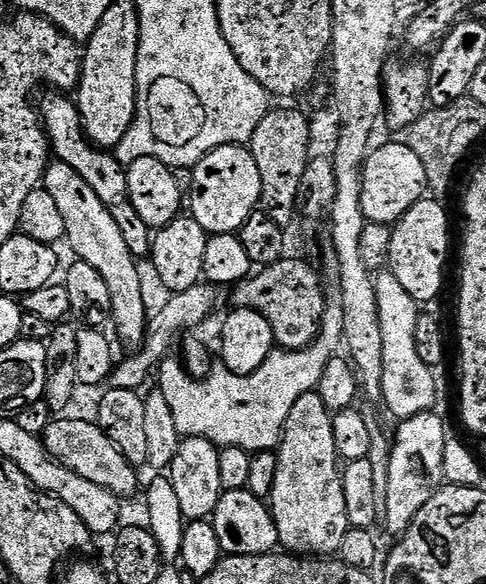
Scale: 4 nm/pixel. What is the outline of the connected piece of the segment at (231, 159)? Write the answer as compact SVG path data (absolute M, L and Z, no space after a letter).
M227 144L221 148L215 148L210 154L206 154L191 169L192 196L190 192L190 215L198 221L210 234L236 234L251 218L252 214L261 207L264 195L262 174L258 170L258 162L253 158L247 147L238 144Z

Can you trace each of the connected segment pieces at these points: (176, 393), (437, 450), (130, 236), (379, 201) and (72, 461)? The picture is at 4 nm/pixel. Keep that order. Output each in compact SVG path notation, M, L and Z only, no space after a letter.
M339 317L329 319L328 325L321 331L320 337L303 350L275 349L268 360L249 376L239 376L236 372L223 371L211 373L204 379L190 375L185 365L172 356L161 360L157 372L158 390L168 402L169 410L175 422L175 428L183 437L201 437L209 440L219 448L240 448L251 454L273 451L279 447L283 437L284 422L295 402L303 394L315 391L331 367L330 360L344 346L343 322Z
M436 410L420 412L417 416L401 419L392 444L392 453L386 456L388 466L388 501L383 523L393 532L393 537L401 537L413 520L426 506L430 493L441 483L444 444L450 439L448 428Z
M60 92L52 95L54 96L40 106L40 116L55 157L74 168L98 194L98 198L103 200L106 209L115 218L131 253L138 258L147 257L151 253L152 234L148 224L142 222L141 216L134 210L132 200L129 199L125 165L121 164L111 151L95 146L88 139L77 103L71 97L68 99L64 97L67 95Z
M389 142L373 151L364 162L361 182L361 210L365 221L372 224L395 225L413 206L425 199L424 187L430 183L428 170L422 158L404 144Z
M62 417L55 420L42 432L44 448L52 459L59 460L64 467L86 478L86 482L94 482L94 486L110 490L117 498L132 496L136 491L141 491L142 482L140 486L140 476L136 473L139 471L121 454L99 423L66 420Z

